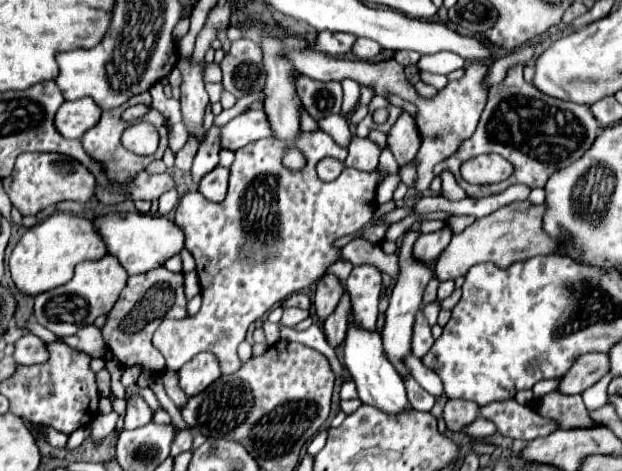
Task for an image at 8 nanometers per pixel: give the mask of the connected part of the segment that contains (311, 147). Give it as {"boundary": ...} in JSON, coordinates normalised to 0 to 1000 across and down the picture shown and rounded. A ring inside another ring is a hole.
{"boundary":[[[521,278],[486,282],[479,312],[482,321],[489,321],[495,346],[486,363],[463,363],[460,355],[453,355],[453,304],[447,304],[441,291],[405,299],[379,321],[379,338],[370,355],[367,414],[357,431],[341,431],[318,406],[299,410],[289,423],[280,469],[293,482],[299,499],[299,529],[315,550],[315,580],[325,609],[325,652],[312,673],[260,677],[257,694],[251,699],[244,728],[264,754],[273,788],[289,788],[289,779],[318,749],[341,745],[354,771],[357,796],[379,792],[389,779],[379,741],[395,720],[399,694],[442,648],[453,643],[463,626],[495,614],[508,592],[514,592],[527,575],[527,567],[547,550],[547,529],[537,524],[537,512],[553,499],[572,495],[601,465],[605,397],[614,380],[611,363],[585,367],[553,355],[537,384],[524,389],[508,372],[511,342],[531,329],[553,346],[559,321],[543,312],[537,295]]]}

